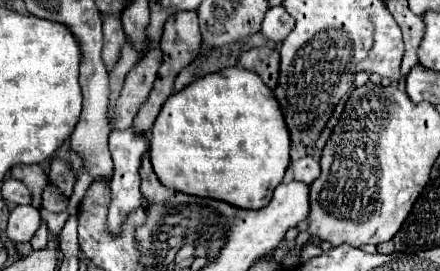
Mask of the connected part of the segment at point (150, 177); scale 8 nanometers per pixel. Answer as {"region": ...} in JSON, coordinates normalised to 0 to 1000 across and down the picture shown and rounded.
{"region":[[[336,565],[323,579],[318,653],[323,653],[318,705],[323,705],[323,720],[332,727],[332,742],[359,742],[359,749],[368,749],[368,742],[377,742],[377,734],[386,734],[386,727],[395,720],[391,697],[373,690],[373,683],[359,668],[355,638],[345,631],[345,609],[341,609],[341,579],[336,579]]]}

